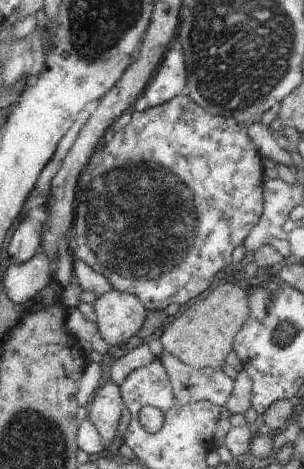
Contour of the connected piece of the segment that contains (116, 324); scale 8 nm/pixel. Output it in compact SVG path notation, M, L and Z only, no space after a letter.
M114 288L107 293L97 295L92 303L97 320L98 337L110 346L128 342L142 328L147 310L130 293L123 293Z

